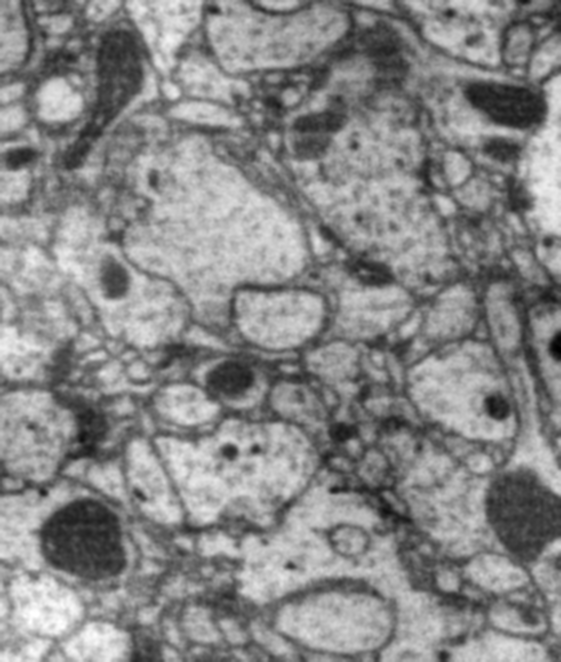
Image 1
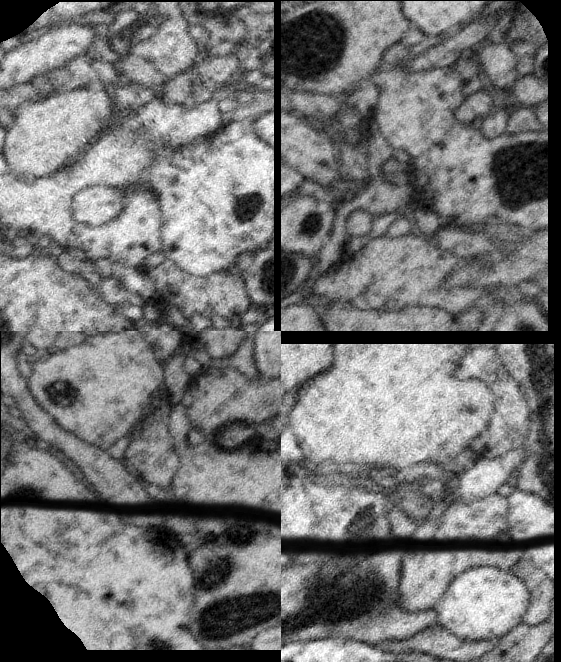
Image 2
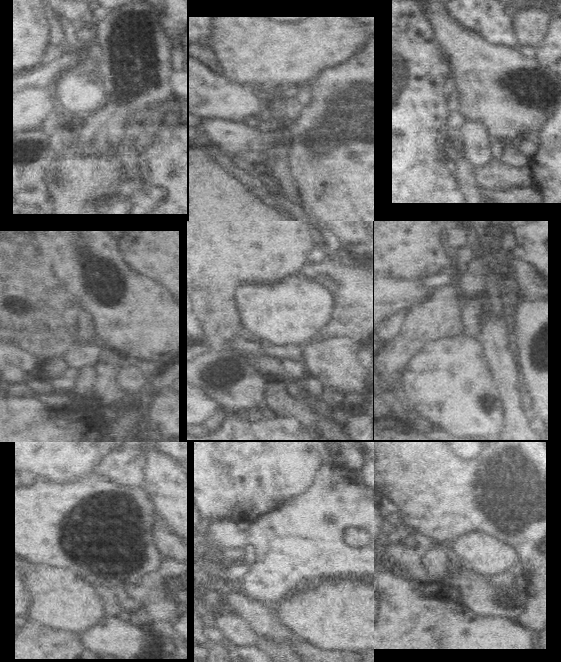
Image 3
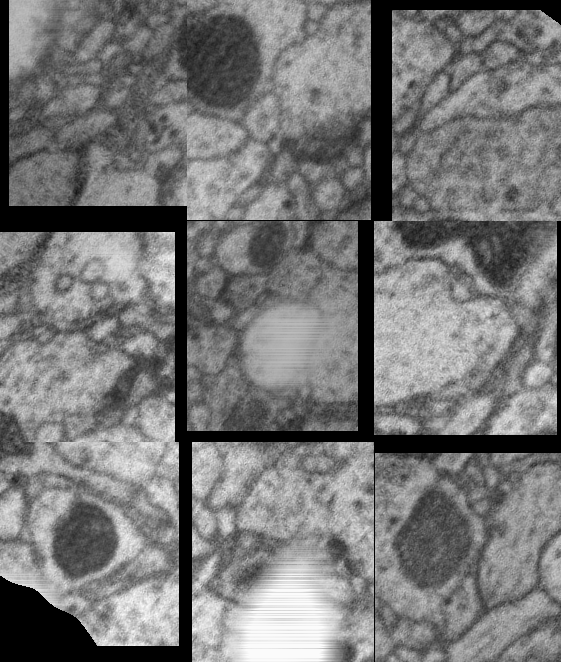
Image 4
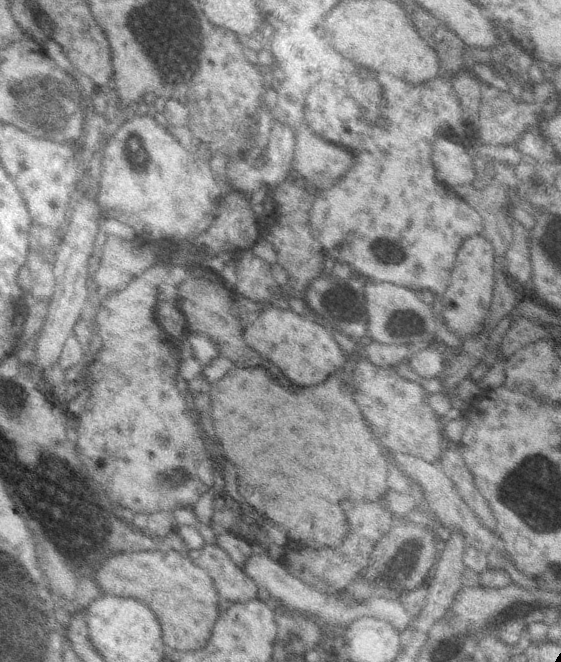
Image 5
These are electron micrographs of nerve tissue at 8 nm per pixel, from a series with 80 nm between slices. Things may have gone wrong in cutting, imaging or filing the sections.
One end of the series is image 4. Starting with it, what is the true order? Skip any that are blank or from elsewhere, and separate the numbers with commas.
4, 3, 1, 2, 5

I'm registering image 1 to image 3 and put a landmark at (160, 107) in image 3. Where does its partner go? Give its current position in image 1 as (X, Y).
(147, 114)

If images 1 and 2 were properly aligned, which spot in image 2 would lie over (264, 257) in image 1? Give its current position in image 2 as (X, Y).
(330, 408)

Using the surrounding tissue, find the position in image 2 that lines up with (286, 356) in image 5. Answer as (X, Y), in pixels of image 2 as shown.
(298, 361)

